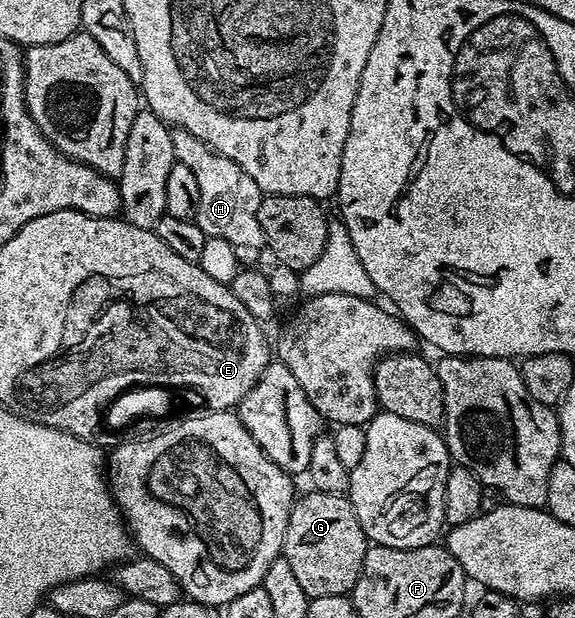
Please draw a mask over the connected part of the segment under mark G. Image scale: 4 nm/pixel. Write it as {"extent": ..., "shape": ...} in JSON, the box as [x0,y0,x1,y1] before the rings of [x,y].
{"extent":[282,489,370,599],"shape":[[[313,489],[307,493],[301,493],[292,503],[282,556],[286,564],[290,564],[302,592],[306,592],[309,599],[351,595],[354,584],[358,584],[370,545],[362,524],[358,524],[352,501],[344,494]]]}

